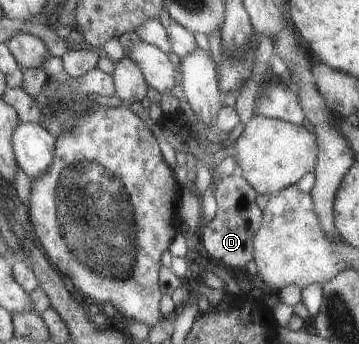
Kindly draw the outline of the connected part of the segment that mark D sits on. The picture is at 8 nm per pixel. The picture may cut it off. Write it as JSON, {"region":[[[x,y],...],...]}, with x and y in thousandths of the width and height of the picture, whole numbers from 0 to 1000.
{"region":[[[660,503],[602,526],[596,538],[602,616],[579,648],[568,648],[560,686],[563,718],[596,762],[674,785],[685,762],[702,753],[702,692],[721,663],[730,625],[730,610],[713,596],[710,570],[702,541]]]}

